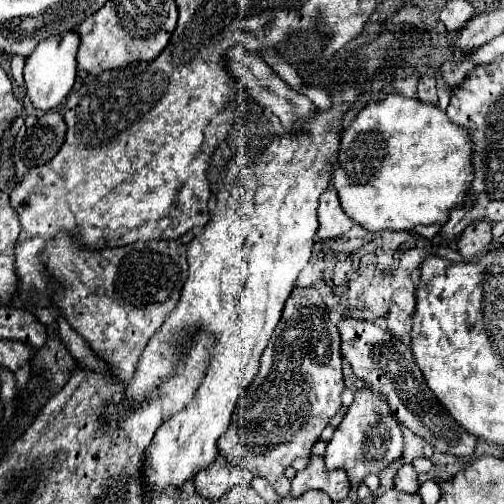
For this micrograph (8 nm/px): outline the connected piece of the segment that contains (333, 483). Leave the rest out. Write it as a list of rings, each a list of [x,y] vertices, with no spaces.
[[[317,456],[317,458],[311,458],[309,466],[303,472],[297,472],[297,476],[293,478],[291,496],[301,496],[301,492],[307,492],[311,488],[323,490],[325,494],[329,494],[333,502],[341,502],[347,498],[351,490],[351,482],[345,476],[343,468],[327,470],[323,456]]]

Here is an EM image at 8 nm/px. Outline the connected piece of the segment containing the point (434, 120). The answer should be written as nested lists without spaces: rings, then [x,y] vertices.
[[[389,94],[383,102],[371,102],[359,110],[357,118],[345,128],[341,152],[335,164],[335,190],[345,214],[367,232],[403,232],[419,224],[445,224],[453,206],[459,206],[473,180],[471,136],[453,124],[435,104]]]

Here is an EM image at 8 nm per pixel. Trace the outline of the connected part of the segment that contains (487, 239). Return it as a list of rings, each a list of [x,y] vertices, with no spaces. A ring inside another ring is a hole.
[[[479,220],[477,224],[469,224],[469,228],[461,232],[457,240],[457,248],[463,260],[479,260],[485,256],[492,241],[491,228],[493,224],[489,224],[489,220]]]

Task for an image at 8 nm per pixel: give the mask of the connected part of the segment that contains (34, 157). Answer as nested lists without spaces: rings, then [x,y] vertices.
[[[59,110],[43,112],[35,126],[29,128],[23,136],[21,144],[21,160],[27,168],[41,166],[49,162],[63,146],[65,142],[67,124],[63,120],[63,114]]]

